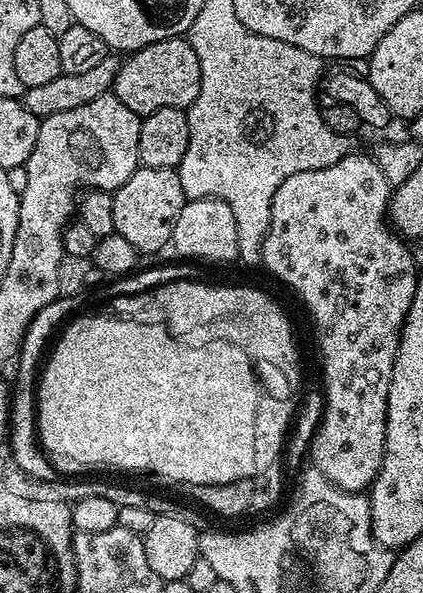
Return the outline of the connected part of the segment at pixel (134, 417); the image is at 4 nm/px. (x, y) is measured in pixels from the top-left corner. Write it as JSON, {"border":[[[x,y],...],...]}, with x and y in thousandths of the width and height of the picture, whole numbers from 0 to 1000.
{"border":[[[201,531],[184,533],[135,563],[85,642],[90,739],[111,766],[158,771],[184,784],[338,791],[435,816],[525,818],[591,798],[591,777],[600,777],[591,759],[600,642],[591,642],[582,602],[563,589],[544,589],[544,582],[430,589],[383,555],[355,555],[355,548],[213,541]]]}

